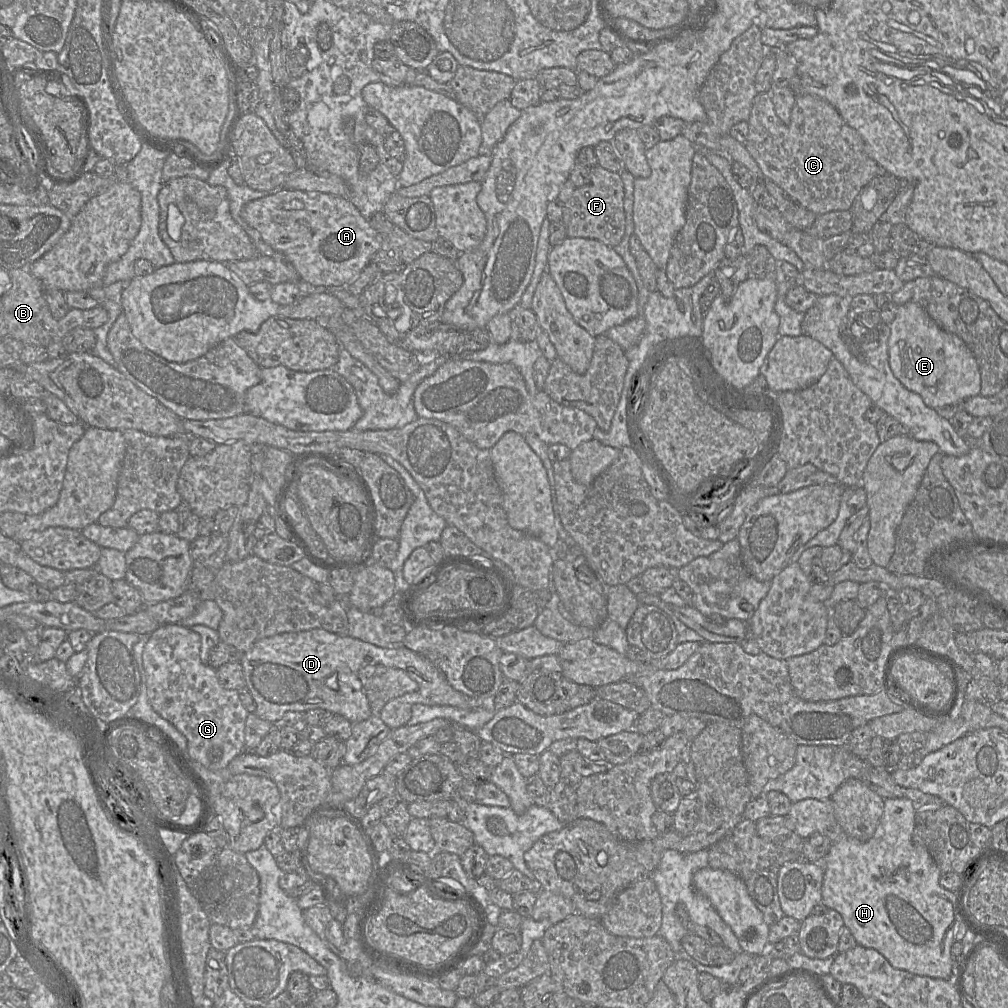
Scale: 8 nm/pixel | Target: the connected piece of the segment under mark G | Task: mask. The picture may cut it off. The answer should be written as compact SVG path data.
M179 623L162 624L149 634L142 653L147 696L152 708L186 737L185 752L190 761L199 762L210 770L221 770L245 750L245 723L249 713L243 706L238 691L221 686L217 669L202 664L200 647L200 636Z

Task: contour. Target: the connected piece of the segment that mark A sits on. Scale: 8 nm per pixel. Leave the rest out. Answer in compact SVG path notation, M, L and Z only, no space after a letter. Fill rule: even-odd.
M281 188L247 203L241 210L241 217L293 266L300 281L310 288L346 287L380 249L376 230L354 204L348 198L329 193ZM292 200L300 201L302 208L283 208L283 203Z

